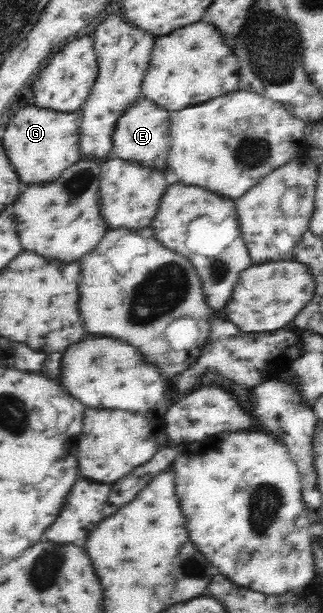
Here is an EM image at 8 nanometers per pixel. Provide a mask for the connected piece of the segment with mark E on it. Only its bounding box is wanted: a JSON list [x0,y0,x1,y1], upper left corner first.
[110,97,171,170]

